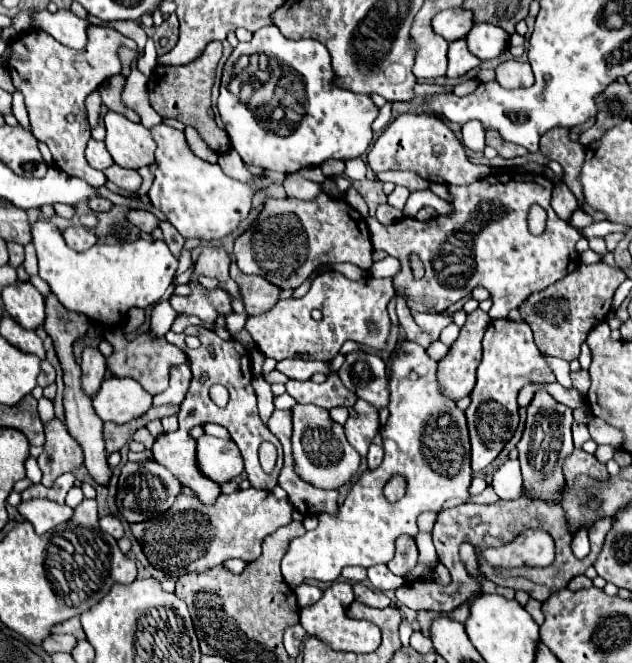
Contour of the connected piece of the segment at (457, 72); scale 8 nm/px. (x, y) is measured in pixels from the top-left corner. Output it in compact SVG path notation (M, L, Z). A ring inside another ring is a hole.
M458 39L450 43L448 49L448 73L446 77L460 77L464 73L468 73L470 69L478 67L482 61L470 53L470 49L466 47L466 39Z

